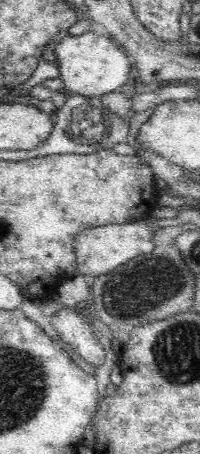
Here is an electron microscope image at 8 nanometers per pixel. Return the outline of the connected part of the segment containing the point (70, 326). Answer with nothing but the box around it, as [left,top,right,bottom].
[51,307,106,367]

